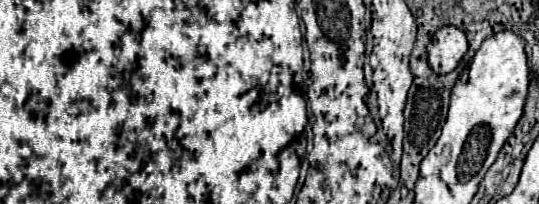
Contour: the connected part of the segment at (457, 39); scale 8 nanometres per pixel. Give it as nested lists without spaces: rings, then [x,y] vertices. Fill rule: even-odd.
[[[447,25],[435,31],[427,47],[427,63],[437,75],[451,73],[467,53],[467,37],[461,29]]]

